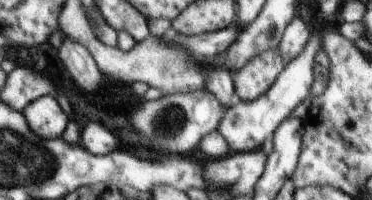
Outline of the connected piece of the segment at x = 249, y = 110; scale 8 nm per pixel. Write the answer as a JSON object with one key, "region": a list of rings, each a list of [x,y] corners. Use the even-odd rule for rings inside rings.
{"region":[[[317,33],[310,35],[301,54],[293,59],[281,71],[271,88],[257,100],[251,102],[241,101],[235,106],[227,108],[223,118],[216,128],[217,132],[225,138],[232,153],[246,153],[261,149],[261,145],[269,136],[274,136],[277,127],[288,118],[289,114],[305,100],[311,97],[310,90],[314,79],[314,62],[317,53],[322,50],[322,36]]]}

